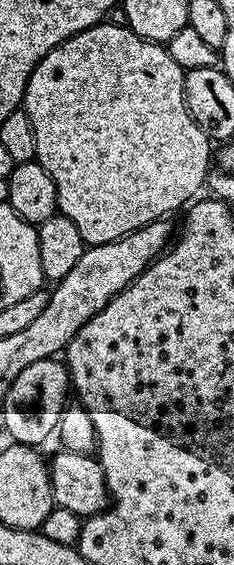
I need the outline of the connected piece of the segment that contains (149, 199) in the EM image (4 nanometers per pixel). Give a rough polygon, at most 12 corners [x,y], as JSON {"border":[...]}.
{"border":[[128,25],[51,49],[23,110],[87,245],[202,194],[185,72]]}

